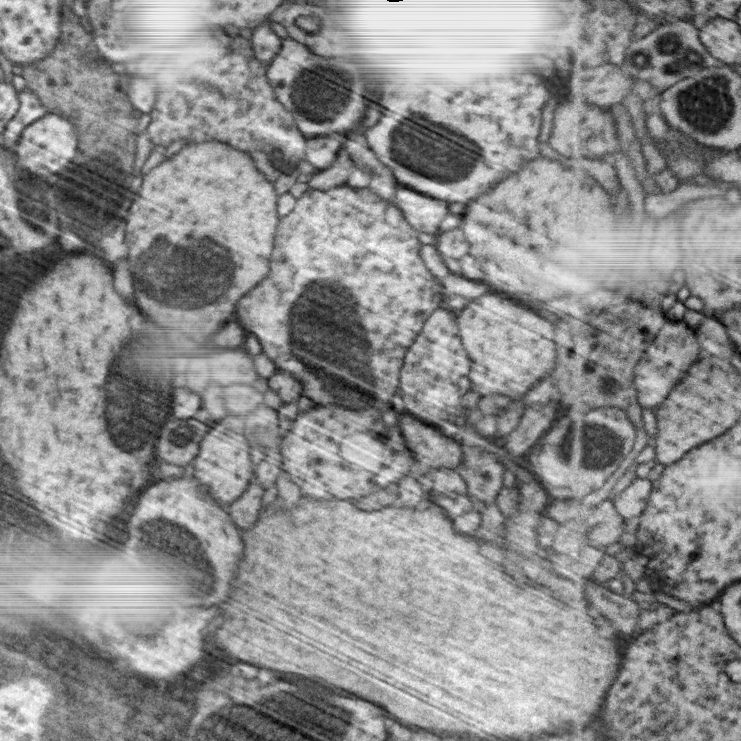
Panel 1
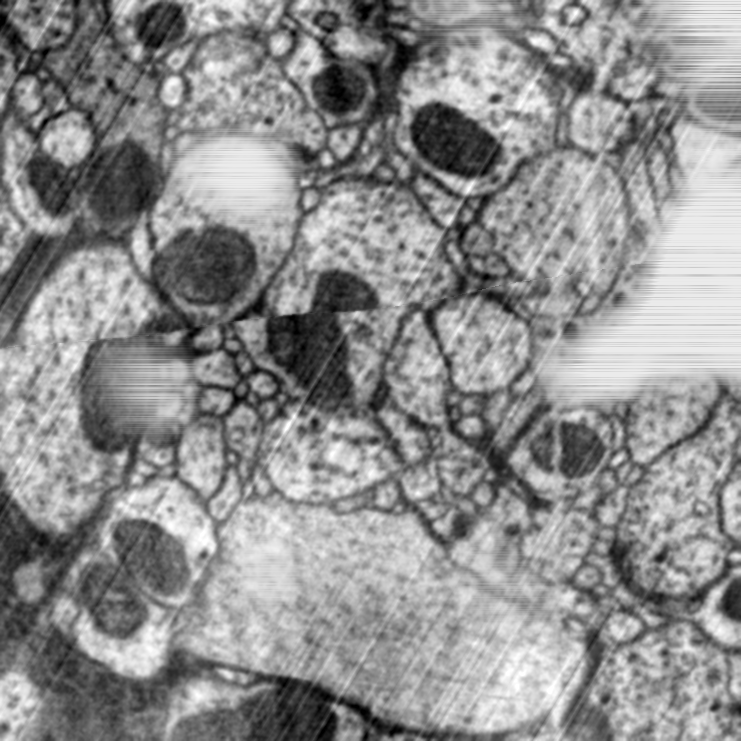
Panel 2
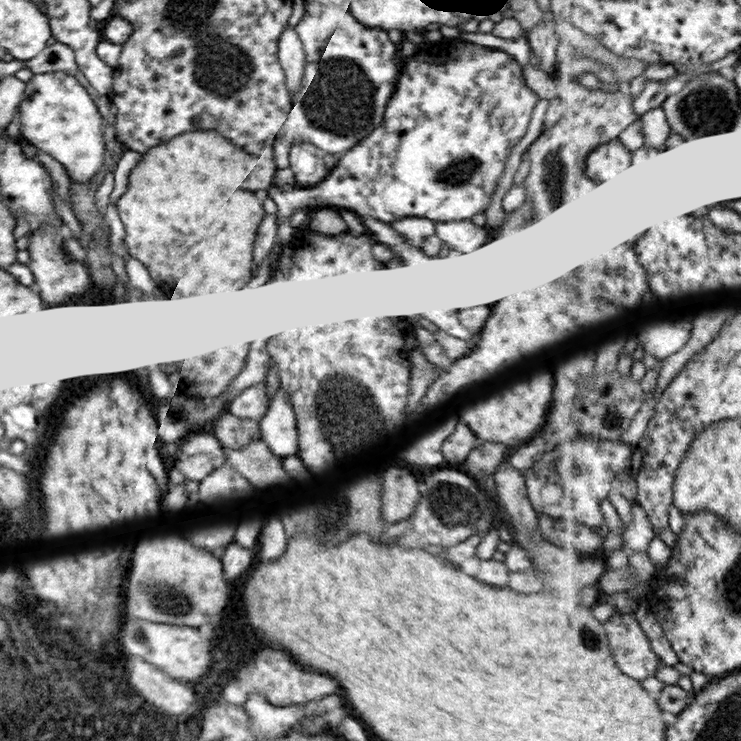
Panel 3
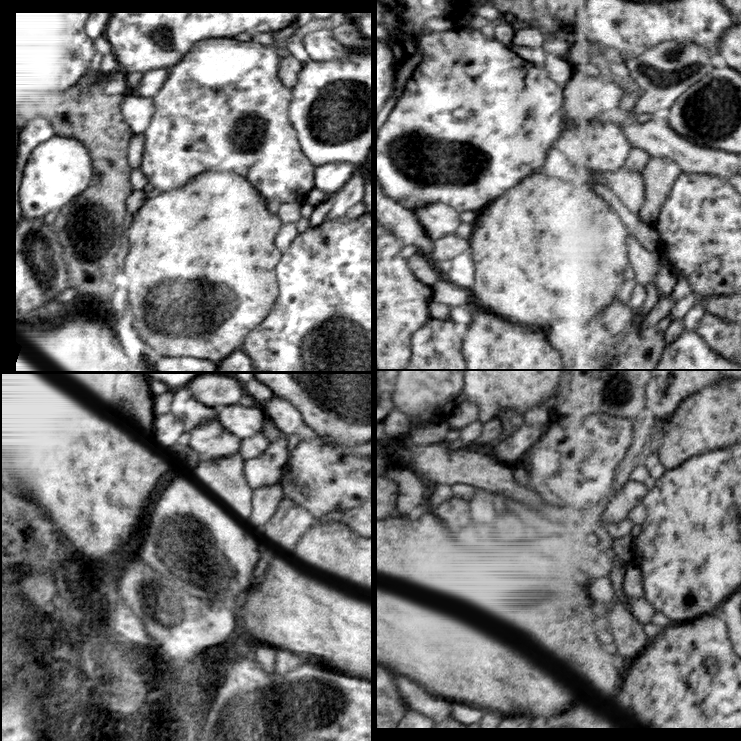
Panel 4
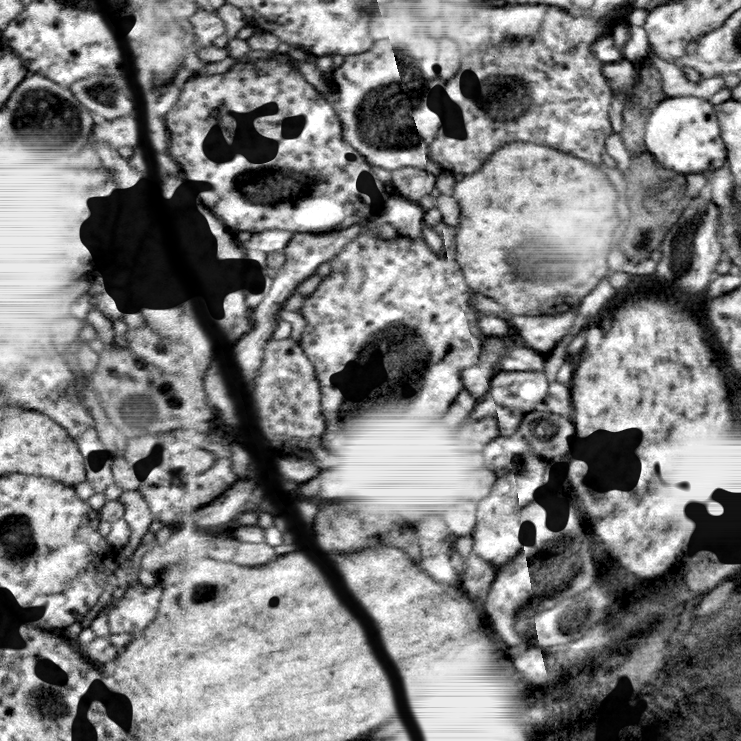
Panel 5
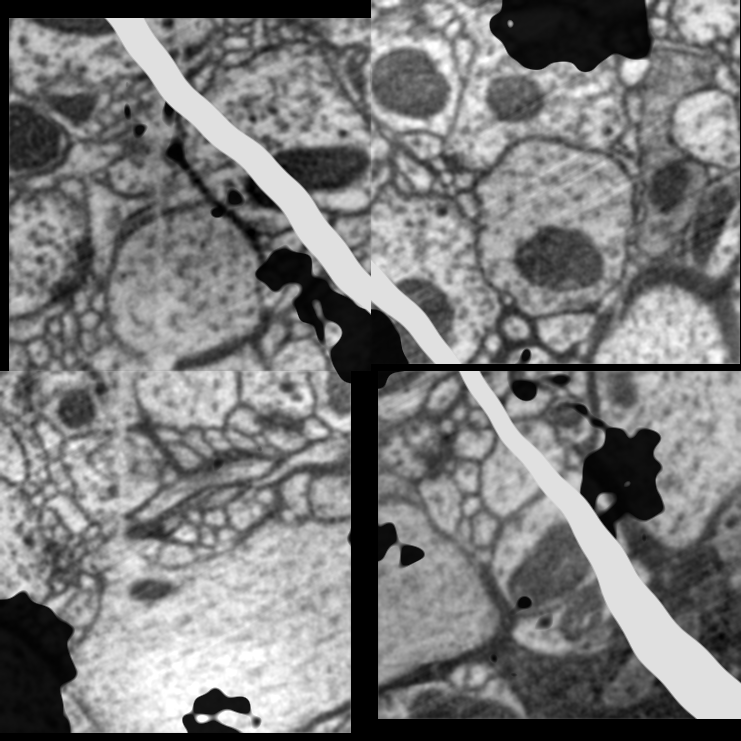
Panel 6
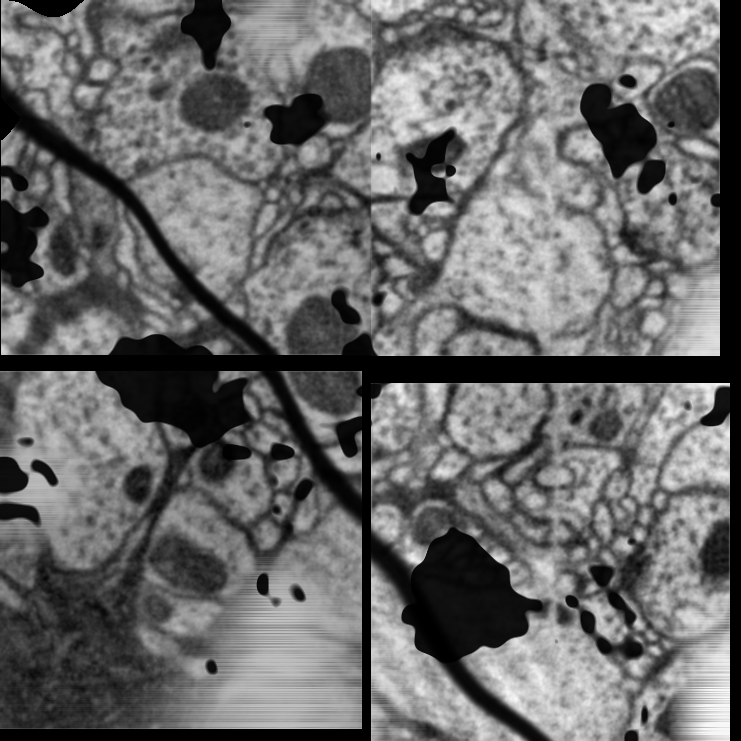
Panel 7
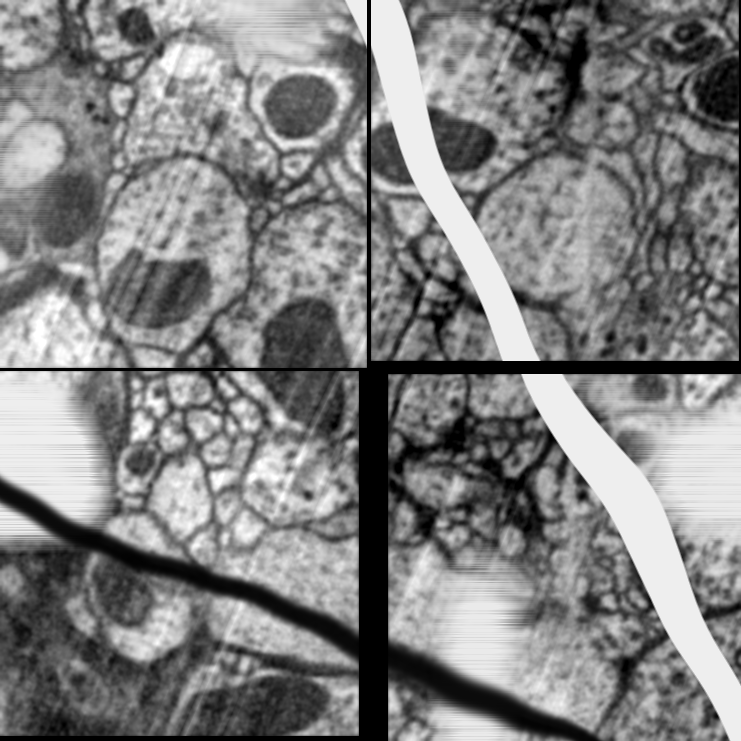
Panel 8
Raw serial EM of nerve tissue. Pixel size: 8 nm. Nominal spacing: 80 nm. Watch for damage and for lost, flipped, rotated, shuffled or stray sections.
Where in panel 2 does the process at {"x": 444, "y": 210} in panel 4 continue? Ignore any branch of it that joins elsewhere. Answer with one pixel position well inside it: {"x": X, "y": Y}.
{"x": 443, "y": 209}

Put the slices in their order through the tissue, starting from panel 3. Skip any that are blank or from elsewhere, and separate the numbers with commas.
3, 7, 5, 6, 4, 8, 1, 2

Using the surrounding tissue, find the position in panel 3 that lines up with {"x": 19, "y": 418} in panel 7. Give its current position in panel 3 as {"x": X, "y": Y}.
{"x": 45, "y": 488}

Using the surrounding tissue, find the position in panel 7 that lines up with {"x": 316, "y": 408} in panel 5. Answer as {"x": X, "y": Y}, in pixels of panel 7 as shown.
{"x": 376, "y": 403}

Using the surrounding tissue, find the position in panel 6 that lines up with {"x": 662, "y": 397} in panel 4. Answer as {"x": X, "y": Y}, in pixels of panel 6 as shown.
{"x": 34, "y": 413}

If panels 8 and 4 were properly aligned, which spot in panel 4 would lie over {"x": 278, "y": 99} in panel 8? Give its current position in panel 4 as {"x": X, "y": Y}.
{"x": 317, "y": 104}

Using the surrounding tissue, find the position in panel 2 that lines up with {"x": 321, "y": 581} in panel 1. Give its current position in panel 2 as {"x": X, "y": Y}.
{"x": 300, "y": 585}

